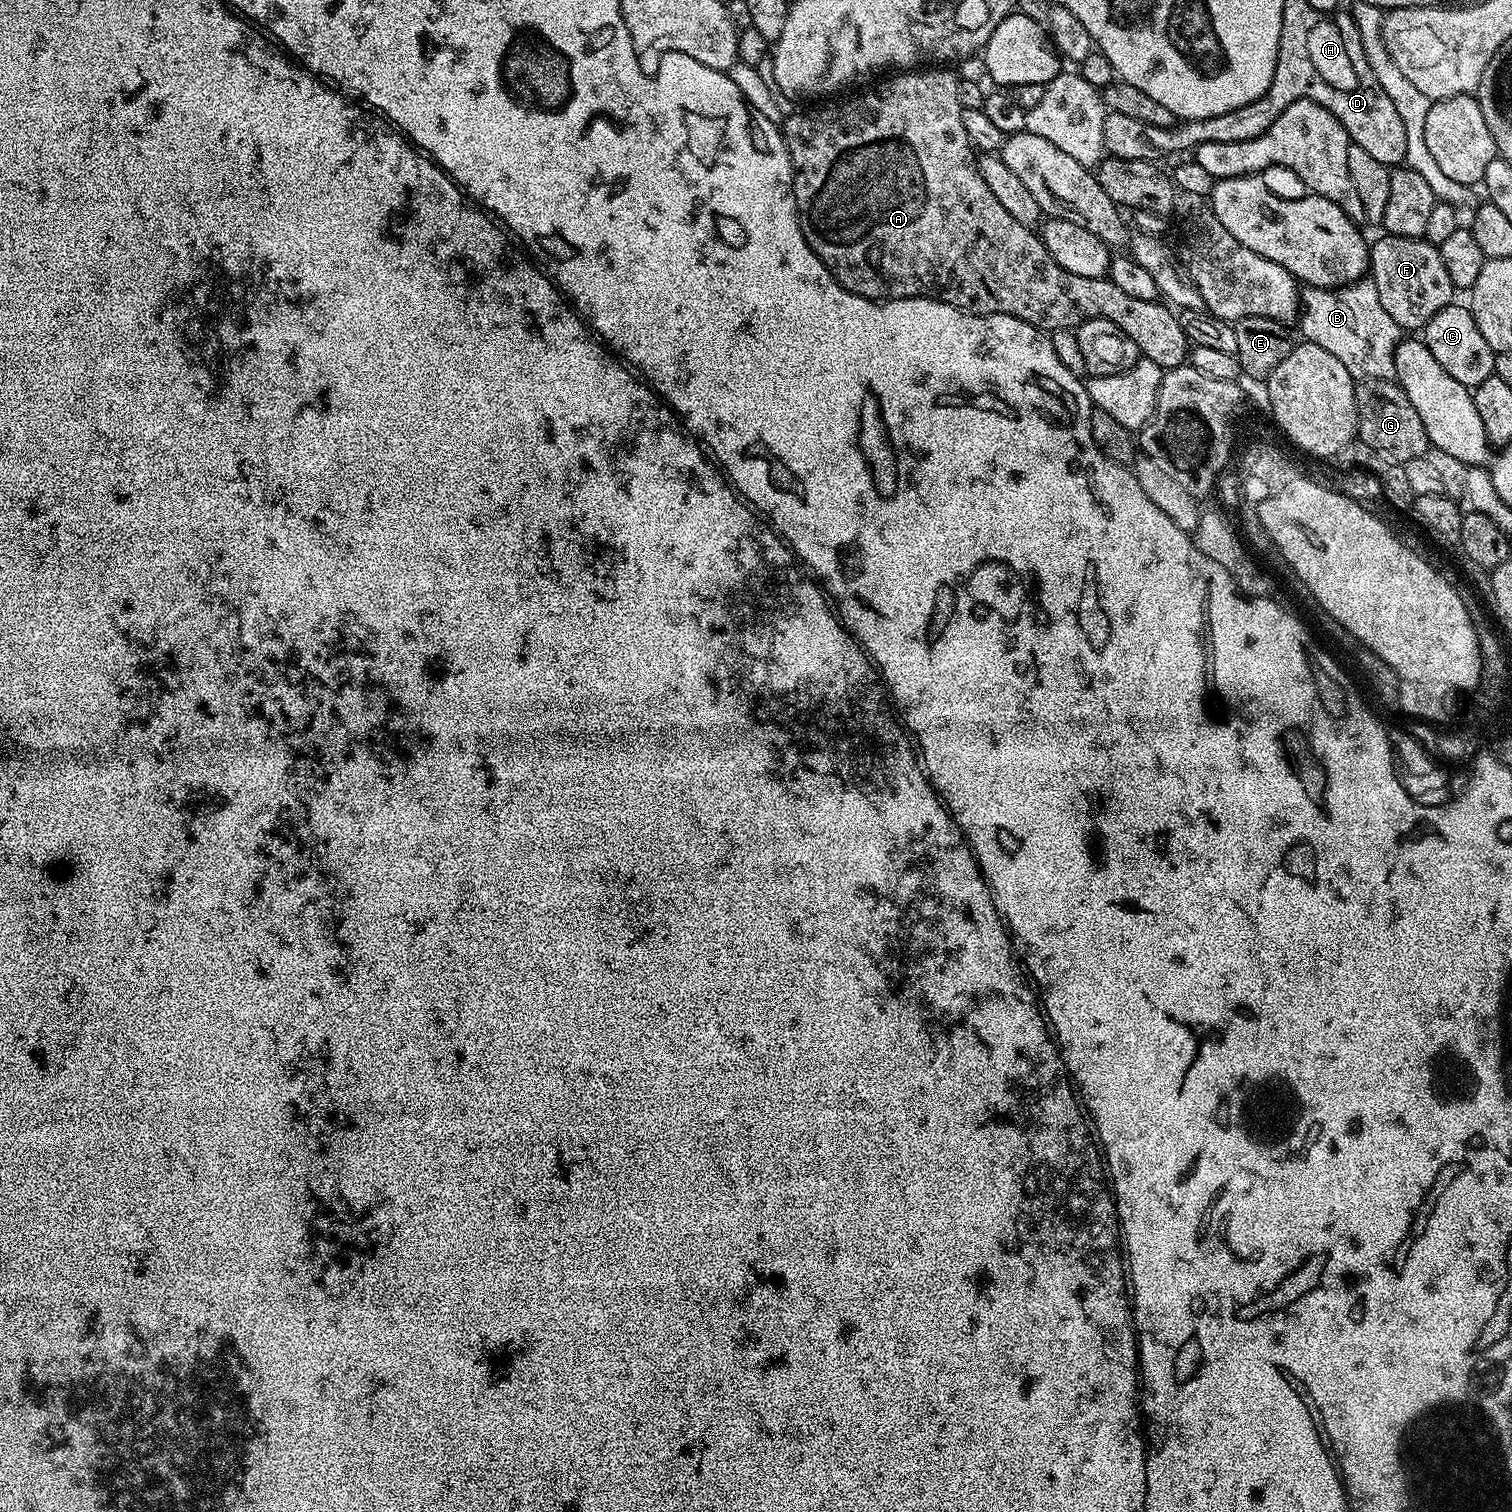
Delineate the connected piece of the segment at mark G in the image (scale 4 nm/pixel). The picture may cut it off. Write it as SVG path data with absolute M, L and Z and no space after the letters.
M1361 380L1356 386L1356 430L1359 443L1393 462L1418 458L1430 445L1426 426L1418 418L1418 410L1410 406L1404 389L1391 380Z

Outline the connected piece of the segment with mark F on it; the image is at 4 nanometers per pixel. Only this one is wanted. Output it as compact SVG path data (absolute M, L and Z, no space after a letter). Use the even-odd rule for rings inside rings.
M1380 234L1376 241L1371 241L1368 267L1370 279L1378 290L1378 302L1382 302L1382 310L1386 310L1386 314L1390 314L1402 330L1423 329L1430 318L1438 314L1438 310L1453 303L1454 289L1450 274L1442 263L1439 247L1429 240L1418 236L1406 238Z

